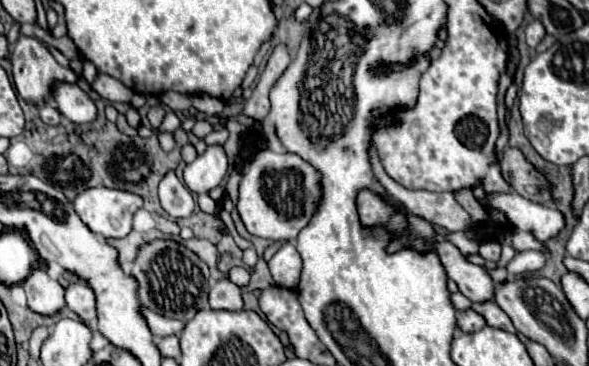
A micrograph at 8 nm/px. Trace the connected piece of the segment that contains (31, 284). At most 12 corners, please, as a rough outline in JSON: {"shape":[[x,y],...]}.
{"shape":[[34,269],[22,287],[28,307],[54,315],[64,307],[64,287],[44,269]]}

